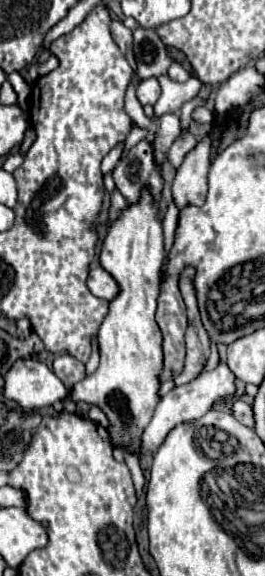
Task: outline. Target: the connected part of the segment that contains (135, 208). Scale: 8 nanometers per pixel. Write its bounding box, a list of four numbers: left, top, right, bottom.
[74,188,166,452]

